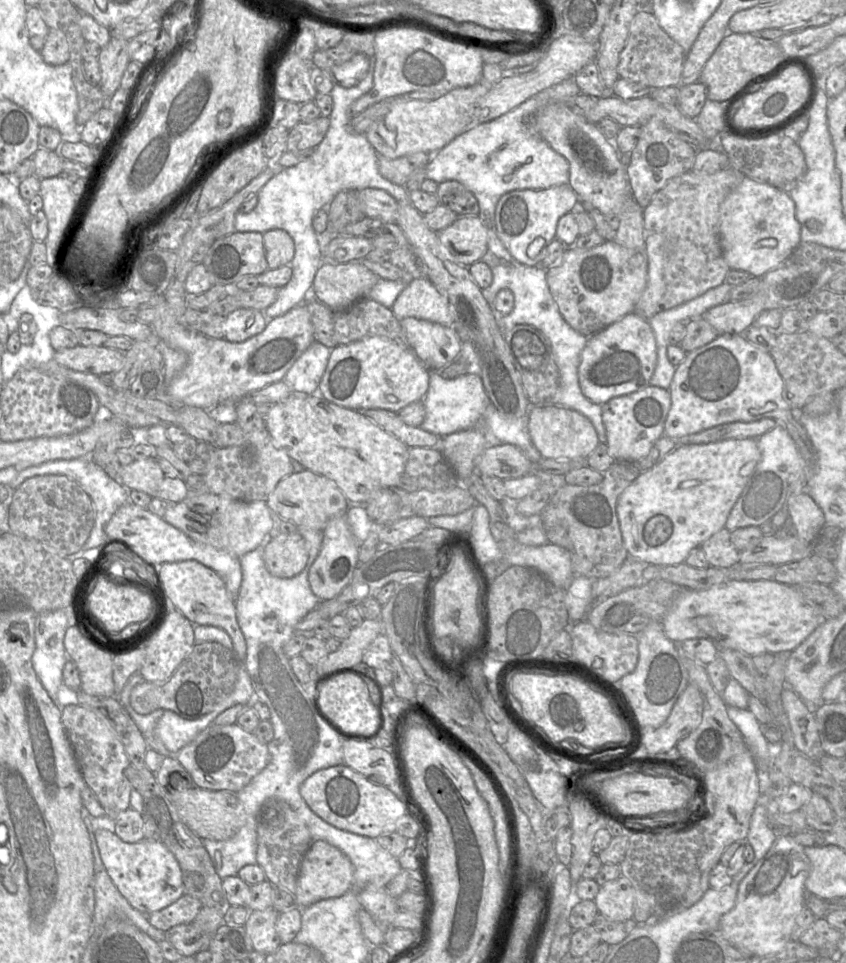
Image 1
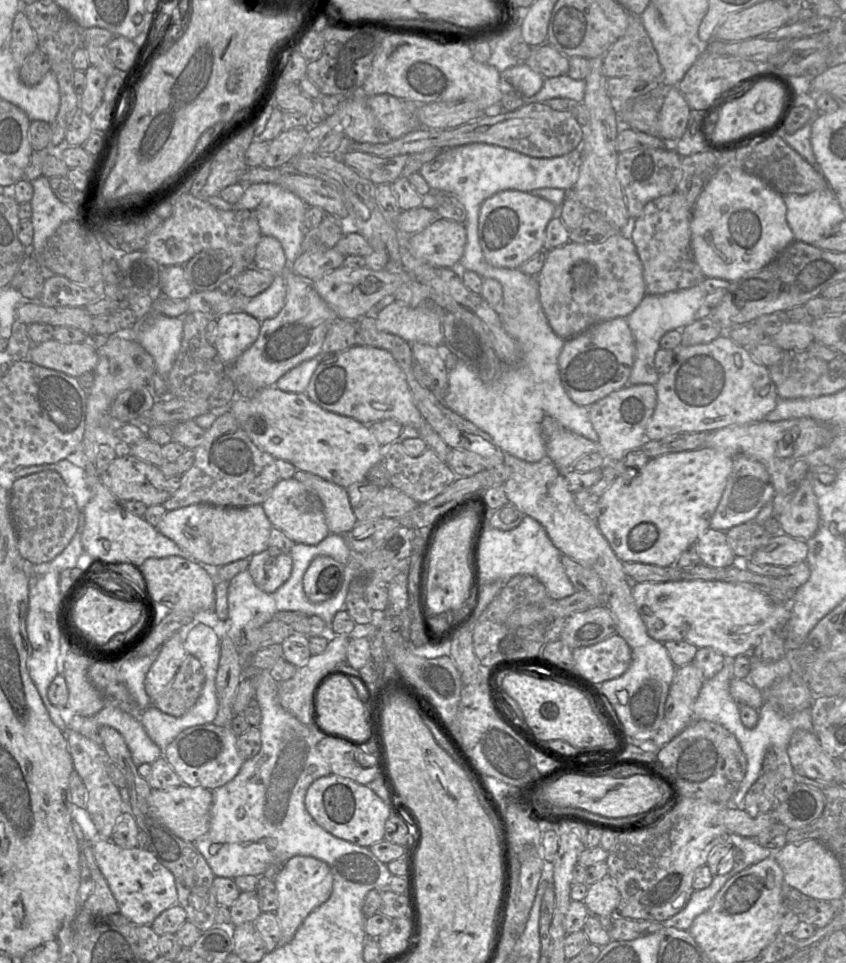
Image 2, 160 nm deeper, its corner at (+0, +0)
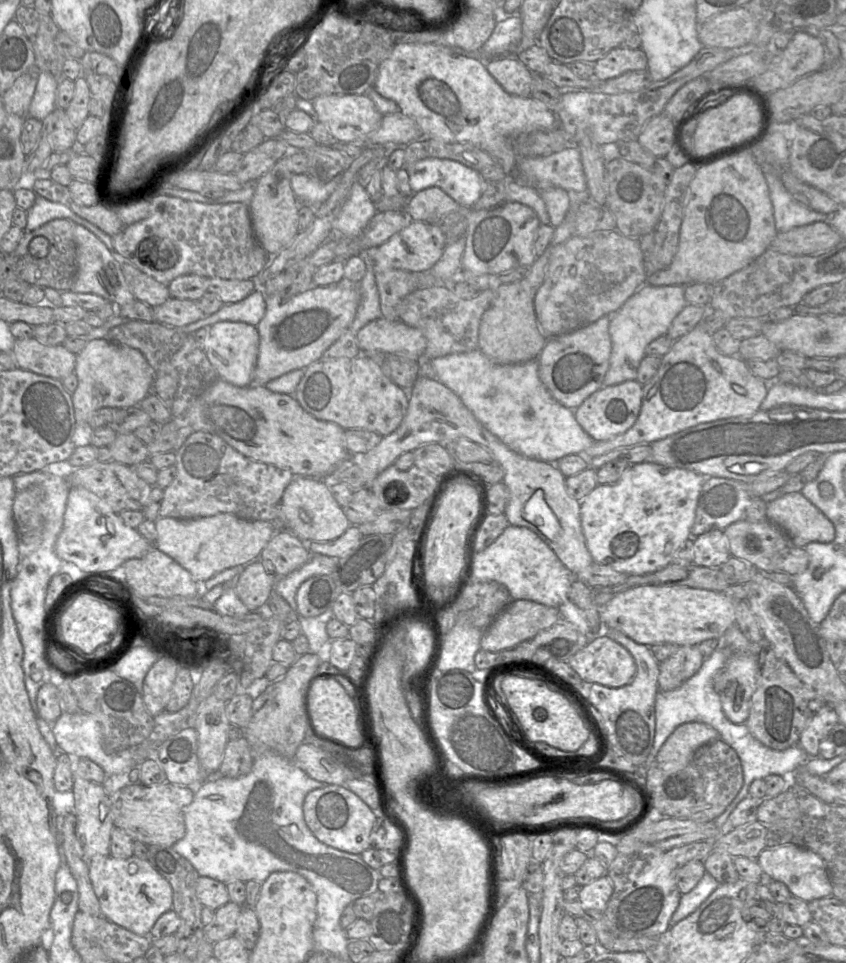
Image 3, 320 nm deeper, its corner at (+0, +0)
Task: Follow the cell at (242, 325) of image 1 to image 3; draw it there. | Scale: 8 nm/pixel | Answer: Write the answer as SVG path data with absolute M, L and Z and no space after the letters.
M219 321L208 328L205 353L219 378L237 387L248 387L254 384L259 340L256 326L245 322Z

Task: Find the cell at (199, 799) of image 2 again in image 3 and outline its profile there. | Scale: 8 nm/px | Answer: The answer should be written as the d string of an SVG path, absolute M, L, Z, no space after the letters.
M168 781L153 786L145 786L140 782L122 785L110 795L114 826L124 830L134 841L148 846L172 846L185 836L184 808L193 801L195 788Z

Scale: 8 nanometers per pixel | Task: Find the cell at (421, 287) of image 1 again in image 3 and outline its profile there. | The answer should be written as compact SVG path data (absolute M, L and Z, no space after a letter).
M381 317L358 332L357 344L362 354L390 353L423 358L427 341L419 329L400 320L389 321Z

